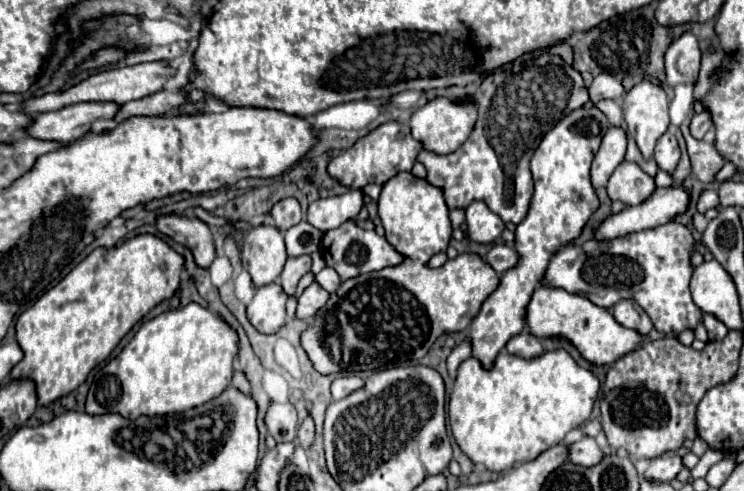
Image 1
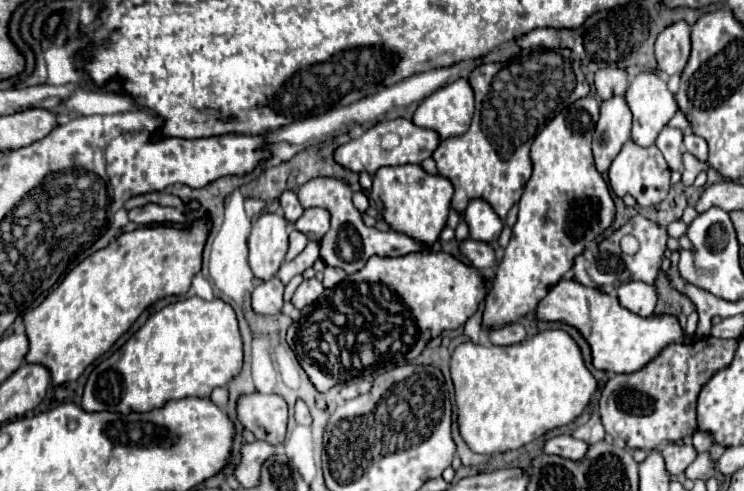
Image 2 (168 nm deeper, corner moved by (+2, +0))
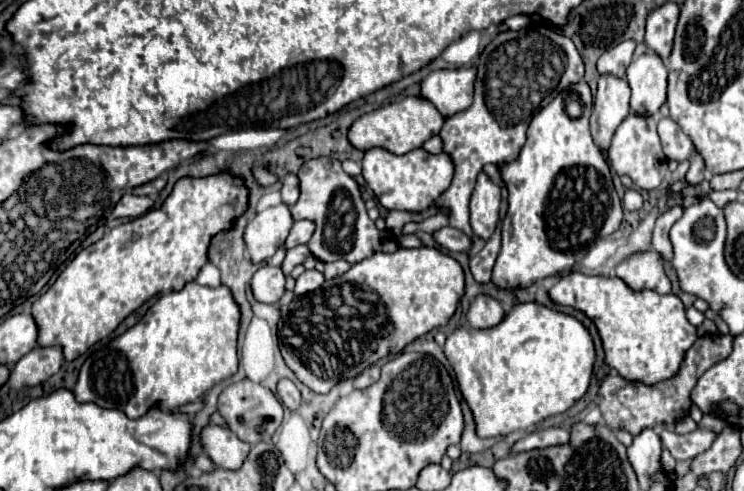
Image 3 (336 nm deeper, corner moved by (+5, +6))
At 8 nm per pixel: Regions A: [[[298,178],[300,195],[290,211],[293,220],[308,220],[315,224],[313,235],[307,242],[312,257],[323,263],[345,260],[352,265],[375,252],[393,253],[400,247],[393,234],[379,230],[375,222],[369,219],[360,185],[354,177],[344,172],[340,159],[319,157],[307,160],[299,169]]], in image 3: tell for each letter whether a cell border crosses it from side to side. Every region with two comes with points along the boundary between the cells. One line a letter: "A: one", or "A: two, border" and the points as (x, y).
A: one

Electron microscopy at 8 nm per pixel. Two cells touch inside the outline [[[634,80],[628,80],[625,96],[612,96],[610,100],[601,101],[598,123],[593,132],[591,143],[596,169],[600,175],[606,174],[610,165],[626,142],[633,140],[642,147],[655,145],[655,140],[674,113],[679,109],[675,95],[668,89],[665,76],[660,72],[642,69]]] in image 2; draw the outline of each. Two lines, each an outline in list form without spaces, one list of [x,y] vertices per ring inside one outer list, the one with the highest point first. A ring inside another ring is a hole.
[[[646,69],[638,72],[642,72],[642,74],[638,74],[634,80],[632,78],[628,80],[625,99],[633,117],[631,140],[638,146],[648,147],[655,145],[660,131],[667,126],[679,107],[675,99],[676,96],[668,89],[665,76],[662,76],[660,72],[647,71]]]
[[[625,96],[601,101],[598,123],[591,143],[596,169],[606,174],[626,142],[631,139],[633,117]]]

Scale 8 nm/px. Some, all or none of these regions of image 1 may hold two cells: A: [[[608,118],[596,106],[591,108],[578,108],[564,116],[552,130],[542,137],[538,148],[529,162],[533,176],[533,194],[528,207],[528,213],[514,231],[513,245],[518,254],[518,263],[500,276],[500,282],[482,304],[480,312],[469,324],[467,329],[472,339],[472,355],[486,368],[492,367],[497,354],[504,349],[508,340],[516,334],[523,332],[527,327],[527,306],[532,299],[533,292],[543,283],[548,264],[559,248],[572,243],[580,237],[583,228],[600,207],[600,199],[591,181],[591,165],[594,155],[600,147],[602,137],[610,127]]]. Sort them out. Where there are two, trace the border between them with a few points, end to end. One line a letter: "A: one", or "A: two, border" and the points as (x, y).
A: one

